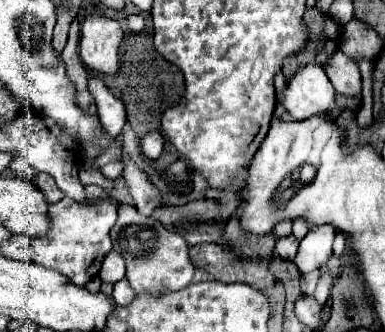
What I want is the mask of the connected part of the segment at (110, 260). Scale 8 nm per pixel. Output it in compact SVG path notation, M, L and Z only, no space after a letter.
M111 251L105 257L101 271L99 271L99 277L101 277L101 281L109 281L109 283L115 283L115 281L125 277L125 263L117 251Z

